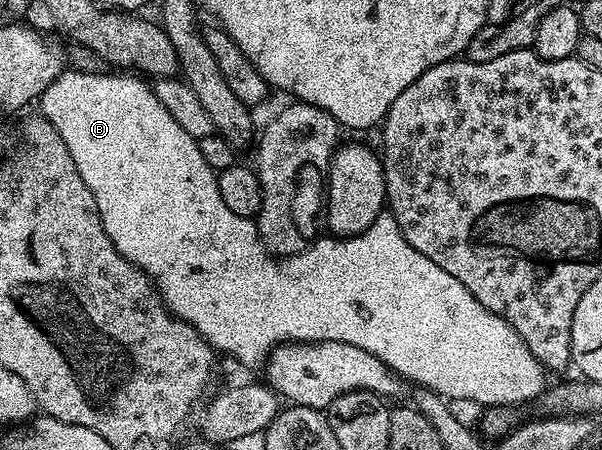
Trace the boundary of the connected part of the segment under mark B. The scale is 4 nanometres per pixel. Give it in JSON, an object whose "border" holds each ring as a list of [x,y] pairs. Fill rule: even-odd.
{"border":[[[64,70],[62,75],[55,79],[49,89],[45,89],[37,100],[38,110],[57,129],[61,141],[65,141],[65,149],[69,149],[69,157],[73,157],[73,165],[77,165],[77,173],[81,173],[81,181],[89,185],[89,193],[93,193],[95,204],[101,217],[101,225],[105,233],[113,241],[117,253],[125,257],[135,267],[140,267],[155,285],[155,290],[163,299],[163,304],[172,315],[176,315],[181,321],[193,325],[197,333],[205,342],[210,343],[216,352],[224,351],[232,355],[239,363],[247,367],[262,368],[269,356],[276,349],[289,343],[320,343],[321,341],[341,341],[349,345],[357,345],[357,349],[365,349],[365,353],[373,353],[376,357],[391,368],[396,375],[402,377],[408,384],[415,383],[420,388],[427,388],[443,396],[447,401],[455,398],[472,400],[484,408],[506,407],[514,408],[514,403],[527,403],[530,399],[538,400],[548,390],[548,372],[543,364],[529,353],[525,341],[521,341],[519,334],[497,313],[485,309],[469,289],[457,277],[449,277],[441,265],[433,265],[429,257],[417,253],[409,241],[401,233],[397,221],[389,213],[381,214],[369,229],[365,229],[360,235],[346,237],[316,238],[307,248],[296,255],[288,255],[283,258],[276,257],[268,252],[266,245],[259,240],[259,228],[255,219],[237,217],[233,209],[225,206],[225,200],[221,198],[219,188],[219,176],[217,172],[201,157],[199,140],[193,138],[177,121],[173,121],[173,113],[157,101],[154,90],[147,87],[140,78],[129,73],[111,73],[115,75],[103,75],[98,71]]]}

